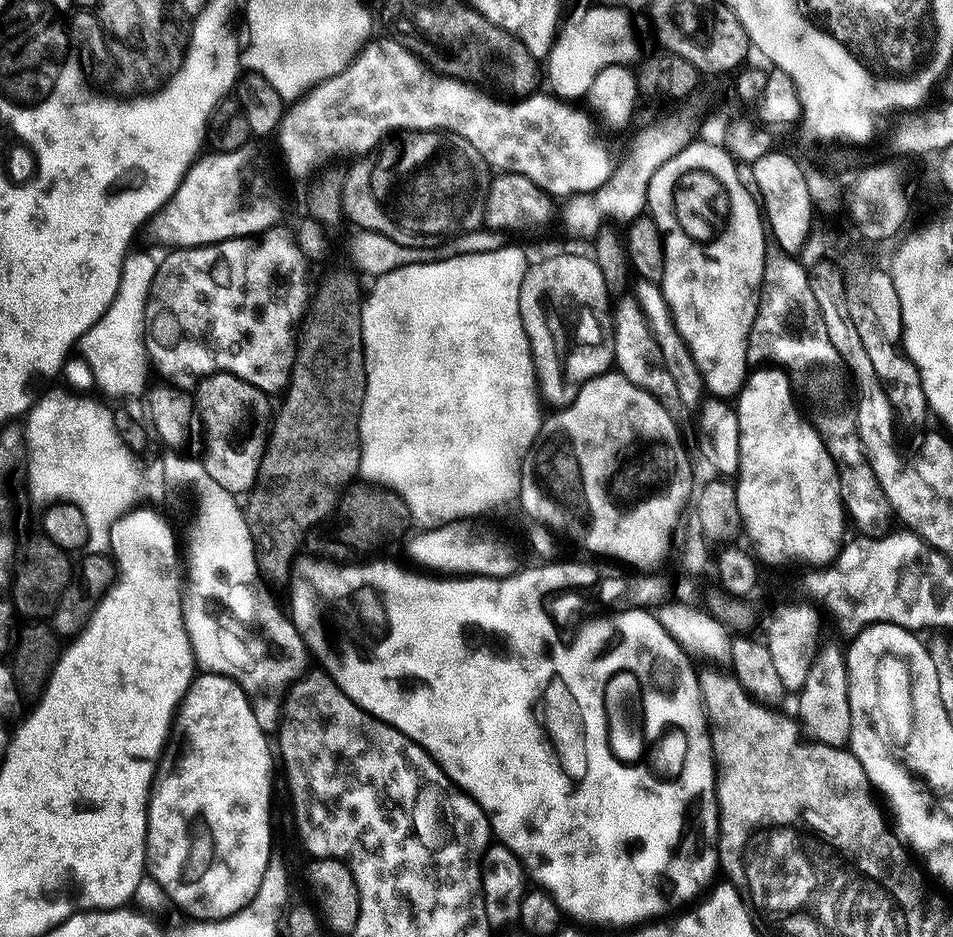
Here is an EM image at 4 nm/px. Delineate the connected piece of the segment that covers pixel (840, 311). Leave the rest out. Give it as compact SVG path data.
M823 258L818 260L815 265L808 268L808 277L810 278L810 290L814 290L814 299L818 302L818 310L822 310L822 318L826 322L826 330L830 334L830 342L834 342L834 346L840 352L840 356L844 360L845 366L848 368L848 375L850 377L851 383L854 385L854 407L856 410L856 429L858 430L858 438L862 442L862 446L864 447L864 453L866 454L866 458L870 462L870 466L874 470L874 474L878 478L878 482L882 486L882 490L886 494L886 498L889 502L891 502L894 506L901 503L902 495L900 496L900 491L903 490L904 484L900 481L900 452L896 449L896 427L894 421L894 413L892 411L892 407L890 406L890 402L886 398L886 390L882 386L882 382L878 378L878 374L874 374L874 366L870 362L870 358L866 355L866 350L862 346L862 338L858 338L858 330L854 330L854 322L850 322L850 314L846 310L846 294L844 293L844 273L842 271L841 265L839 263L836 264L834 261L829 260L829 258Z

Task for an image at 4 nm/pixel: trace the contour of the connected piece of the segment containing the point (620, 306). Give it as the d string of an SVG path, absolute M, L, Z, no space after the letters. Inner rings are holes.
M624 294L617 300L620 301L617 304L615 301L614 307L611 309L612 341L614 342L612 359L615 371L620 372L630 382L634 382L634 386L649 392L667 412L679 413L682 401L678 394L678 386L674 386L674 378L670 378L670 370L666 370L662 350L658 346L635 297Z

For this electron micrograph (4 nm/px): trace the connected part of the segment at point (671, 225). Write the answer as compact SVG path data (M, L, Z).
M685 143L684 149L680 153L674 154L669 161L662 163L662 166L658 166L658 170L655 171L653 178L649 182L646 212L647 215L651 216L664 237L664 273L658 283L668 303L672 322L700 371L705 389L713 397L735 398L740 395L740 389L743 388L744 381L750 375L750 365L746 358L746 346L748 345L748 335L754 326L754 318L758 314L760 283L762 282L764 254L766 251L766 221L762 215L762 208L758 203L757 197L750 190L746 190L746 186L742 182L738 182L737 161L733 160L732 154L727 147L721 146L719 143L717 143L718 145L692 143Z

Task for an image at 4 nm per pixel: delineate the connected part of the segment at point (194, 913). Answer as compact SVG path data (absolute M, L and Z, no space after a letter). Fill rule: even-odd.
M205 672L197 675L191 686L186 690L184 701L176 710L174 727L170 733L170 739L164 749L163 757L156 770L156 778L152 782L152 790L148 798L148 833L144 839L144 858L146 861L147 875L162 886L165 895L173 905L175 903L193 921L222 920L234 915L258 892L262 881L262 874L266 871L267 860L274 851L272 833L274 827L271 824L271 814L274 807L272 800L272 756L274 760L274 748L268 745L269 733L264 732L258 726L254 718L250 702L245 699L244 693L239 691L236 684L225 676L216 673Z

